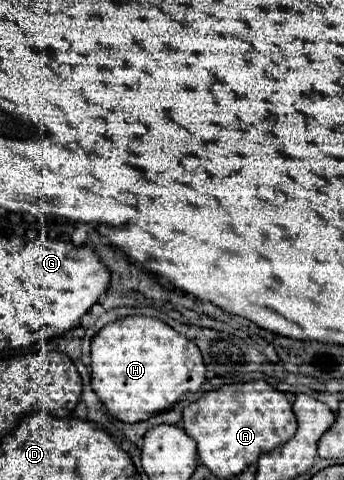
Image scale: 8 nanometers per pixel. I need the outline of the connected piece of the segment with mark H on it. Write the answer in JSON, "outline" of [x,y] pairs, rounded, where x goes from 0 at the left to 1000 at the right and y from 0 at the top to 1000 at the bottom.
{"outline":[[[366,660],[343,665],[267,706],[267,756],[262,756],[262,785],[267,810],[308,844],[308,852],[360,881],[401,881],[436,873],[448,860],[494,856],[517,835],[529,835],[535,819],[581,815],[581,802],[599,794],[599,765],[581,740],[581,727],[547,702],[523,698],[500,681],[488,681],[465,665],[436,660]]]}

